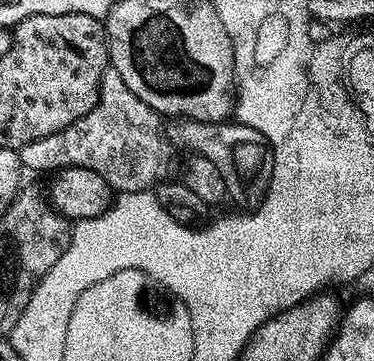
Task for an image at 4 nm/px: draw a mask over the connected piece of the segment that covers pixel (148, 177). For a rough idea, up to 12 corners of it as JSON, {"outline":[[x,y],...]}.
{"outline":[[109,67],[98,103],[22,146],[25,170],[98,171],[113,190],[157,180],[161,114]]}

